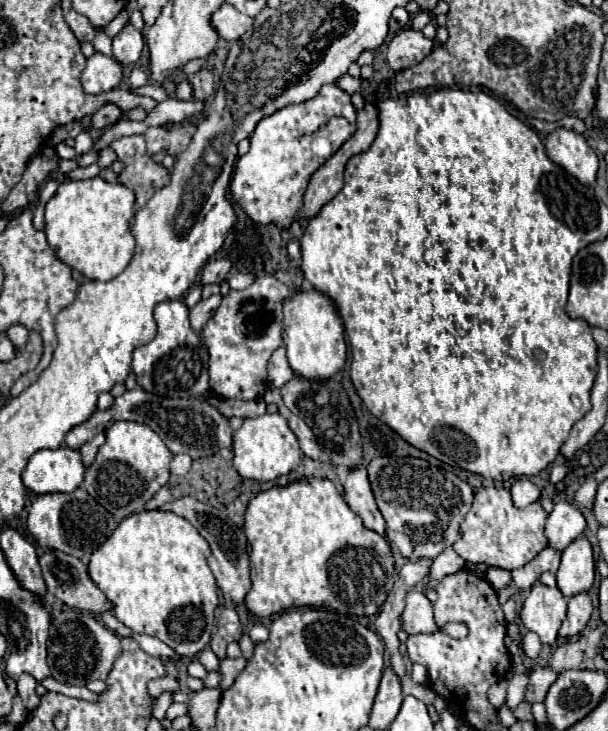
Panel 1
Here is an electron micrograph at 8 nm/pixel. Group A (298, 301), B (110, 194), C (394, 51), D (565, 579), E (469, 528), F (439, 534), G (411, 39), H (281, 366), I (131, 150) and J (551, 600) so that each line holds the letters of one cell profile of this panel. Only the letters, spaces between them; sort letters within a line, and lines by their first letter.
A
B
C G
D
E
F
H
I
J

